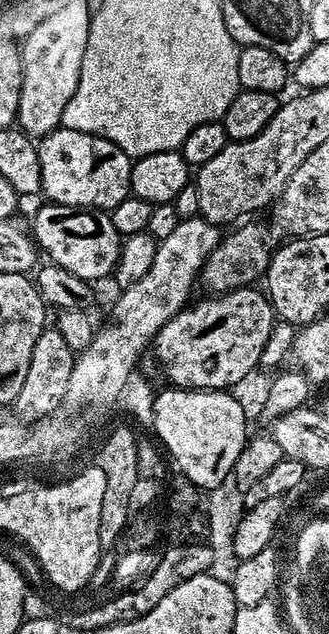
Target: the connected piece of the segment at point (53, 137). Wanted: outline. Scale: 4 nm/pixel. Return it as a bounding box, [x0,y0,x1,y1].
[37,126,132,213]

